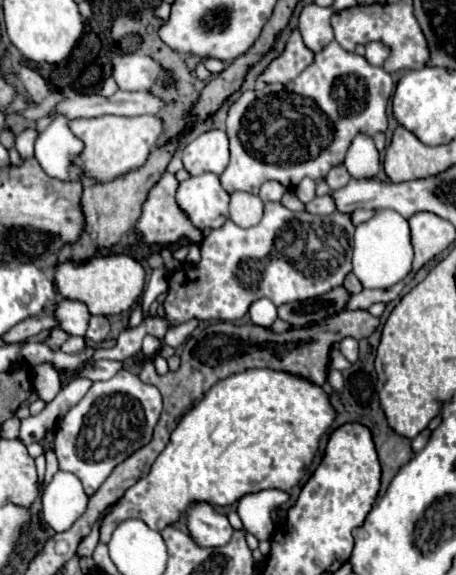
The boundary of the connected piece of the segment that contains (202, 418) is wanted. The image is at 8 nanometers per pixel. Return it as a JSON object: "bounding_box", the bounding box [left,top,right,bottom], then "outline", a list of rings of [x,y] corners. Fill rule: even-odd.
{"bounding_box":[100,370,334,544],"outline":[[[246,370],[244,374],[232,374],[216,382],[204,394],[204,398],[188,414],[182,416],[170,436],[170,442],[152,464],[148,476],[130,486],[104,516],[100,526],[100,542],[108,544],[112,532],[124,520],[136,518],[160,532],[166,526],[178,522],[198,502],[228,508],[246,494],[270,488],[284,492],[290,490],[304,476],[314,458],[314,452],[318,450],[318,440],[330,428],[332,420],[334,410],[326,392],[320,386],[304,382],[302,378],[292,378],[292,374],[280,374],[274,370]]]}

